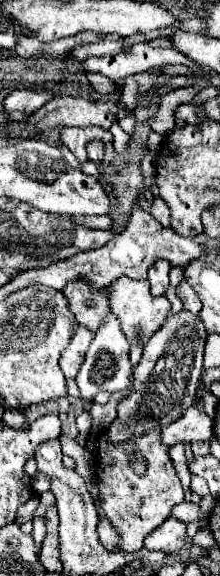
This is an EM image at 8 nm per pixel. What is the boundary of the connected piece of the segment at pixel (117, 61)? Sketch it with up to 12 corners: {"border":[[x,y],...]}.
{"border":[[132,45],[126,53],[88,57],[82,69],[114,81],[158,65],[202,69],[178,49]]}

